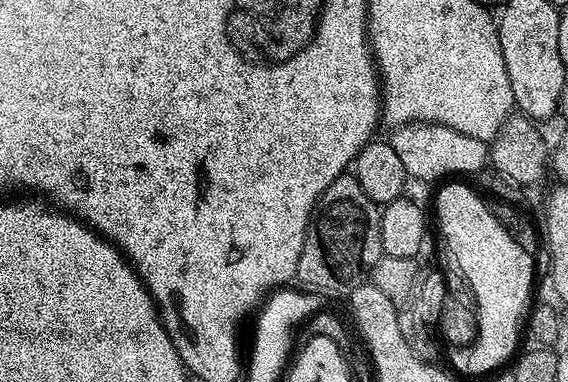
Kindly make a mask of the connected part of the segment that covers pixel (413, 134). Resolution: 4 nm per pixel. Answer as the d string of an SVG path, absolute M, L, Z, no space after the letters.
M413 122L401 124L395 129L396 132L390 136L390 143L394 154L398 154L402 166L406 166L406 174L413 180L436 180L443 181L445 178L460 178L463 172L479 173L489 163L490 148L485 141L475 140L466 134L458 134L458 130L445 128L443 124L433 122Z

